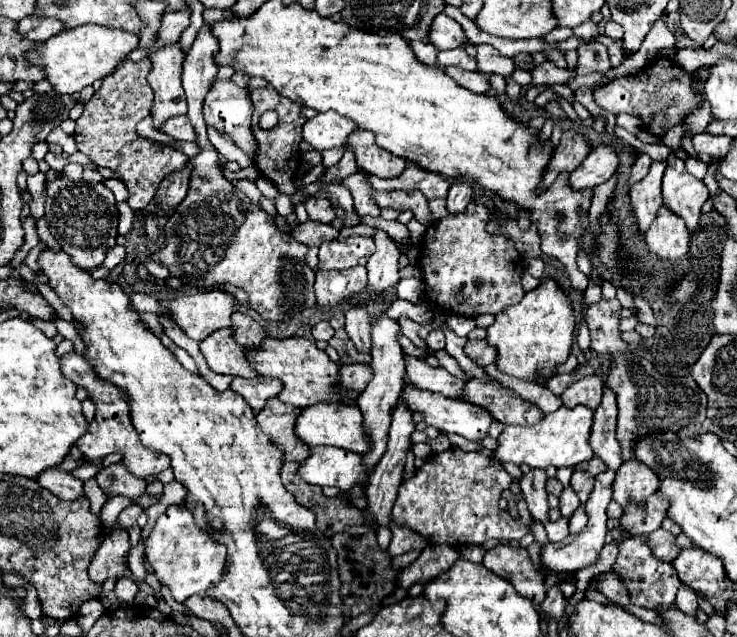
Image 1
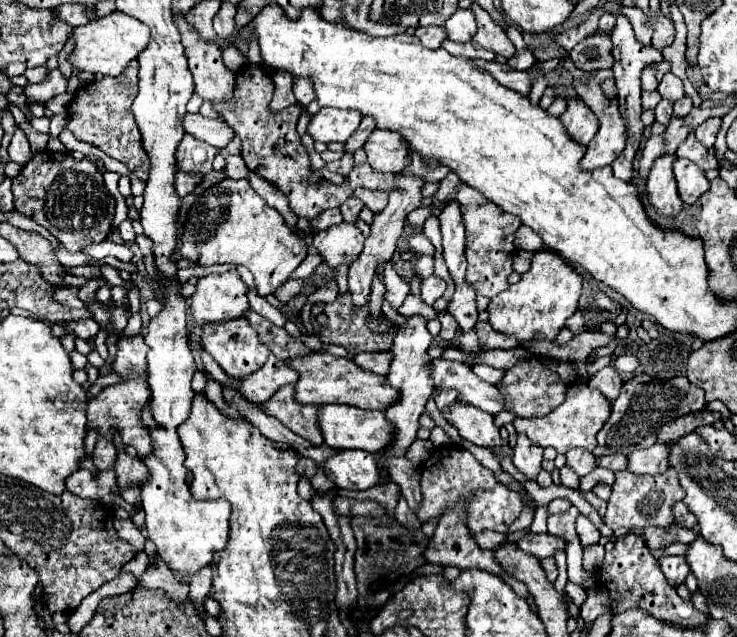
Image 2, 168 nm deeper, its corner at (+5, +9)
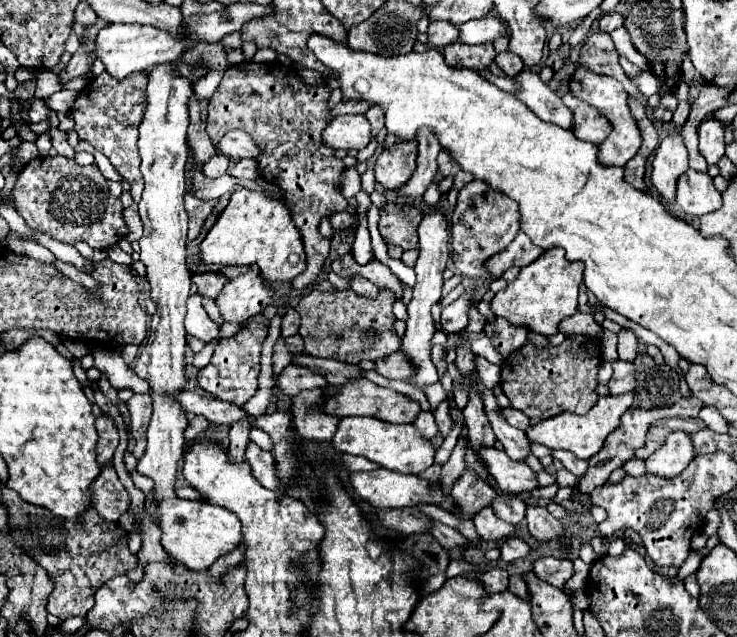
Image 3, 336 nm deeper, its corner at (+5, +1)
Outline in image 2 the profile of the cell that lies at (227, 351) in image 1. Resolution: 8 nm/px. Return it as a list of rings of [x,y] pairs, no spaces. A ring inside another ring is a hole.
[[[234,318],[230,322],[218,322],[218,324],[206,324],[202,328],[202,336],[200,336],[200,346],[222,366],[222,370],[228,376],[240,378],[240,376],[248,376],[254,370],[262,368],[266,358],[270,356],[270,350],[258,342],[258,334],[256,330],[246,322],[246,318]]]

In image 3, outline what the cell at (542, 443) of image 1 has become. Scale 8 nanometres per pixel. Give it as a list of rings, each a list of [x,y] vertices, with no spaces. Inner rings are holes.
[[[634,392],[622,394],[622,396],[602,396],[602,398],[598,398],[596,406],[590,408],[584,416],[564,412],[564,414],[558,414],[556,418],[548,418],[548,420],[538,422],[536,426],[532,426],[528,430],[528,438],[532,442],[538,442],[538,444],[548,446],[550,450],[570,450],[578,458],[588,460],[588,458],[592,458],[602,448],[606,436],[620,426],[620,416],[632,404],[634,404]]]

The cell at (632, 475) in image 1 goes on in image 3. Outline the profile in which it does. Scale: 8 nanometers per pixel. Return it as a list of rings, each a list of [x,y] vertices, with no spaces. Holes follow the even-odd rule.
[[[676,430],[672,434],[668,434],[662,448],[656,450],[646,460],[646,470],[656,476],[672,478],[672,476],[678,476],[694,458],[696,458],[696,454],[694,454],[690,436],[682,430]]]

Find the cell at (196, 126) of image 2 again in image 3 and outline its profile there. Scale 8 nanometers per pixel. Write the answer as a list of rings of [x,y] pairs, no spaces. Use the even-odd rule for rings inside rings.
[[[230,130],[220,140],[216,150],[220,150],[224,156],[230,156],[234,160],[258,158],[258,154],[260,154],[260,148],[256,146],[256,142],[246,132],[242,132],[242,130]]]

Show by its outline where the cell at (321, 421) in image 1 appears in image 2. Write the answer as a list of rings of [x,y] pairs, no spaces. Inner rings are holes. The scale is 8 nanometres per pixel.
[[[326,404],[318,408],[318,428],[330,448],[362,448],[366,452],[382,452],[394,436],[392,424],[380,410],[362,410],[346,404]]]

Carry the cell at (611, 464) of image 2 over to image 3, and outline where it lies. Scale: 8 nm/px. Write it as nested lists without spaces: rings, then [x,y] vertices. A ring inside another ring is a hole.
[[[630,458],[622,468],[626,470],[626,474],[632,474],[632,476],[642,476],[642,474],[646,474],[644,460],[642,460],[642,458]]]

